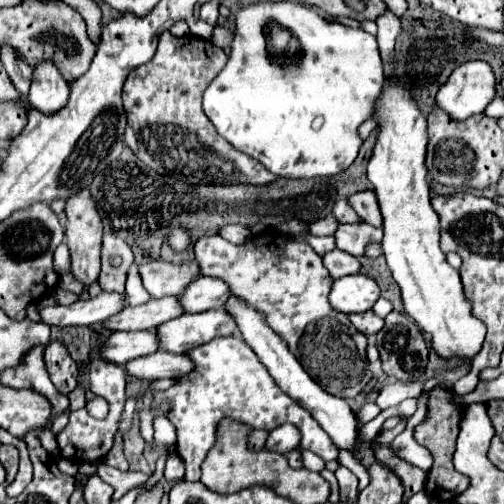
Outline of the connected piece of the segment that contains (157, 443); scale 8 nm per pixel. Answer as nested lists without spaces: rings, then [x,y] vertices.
[[[156,418],[154,442],[150,442],[150,448],[168,448],[174,444],[176,444],[176,430],[172,428],[172,422],[168,418]]]

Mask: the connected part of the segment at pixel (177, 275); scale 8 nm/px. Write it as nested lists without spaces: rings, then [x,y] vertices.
[[[158,258],[140,266],[140,276],[150,296],[154,298],[178,296],[184,292],[188,282],[200,276],[200,266],[196,266],[196,260],[174,264],[174,262],[164,262]]]

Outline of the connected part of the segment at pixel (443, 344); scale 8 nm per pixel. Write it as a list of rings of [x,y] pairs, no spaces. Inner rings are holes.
[[[396,74],[386,80],[374,104],[372,118],[378,124],[378,134],[368,160],[368,180],[374,184],[384,216],[382,250],[388,268],[402,290],[404,310],[430,334],[432,348],[438,356],[470,360],[482,348],[486,326],[472,316],[472,306],[464,296],[460,274],[446,262],[446,256],[440,250],[440,222],[430,206],[430,184],[424,164],[428,144],[426,118],[414,102],[412,92]]]

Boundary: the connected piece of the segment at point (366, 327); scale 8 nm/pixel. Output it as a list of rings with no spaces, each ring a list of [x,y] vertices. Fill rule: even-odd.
[[[368,310],[368,312],[364,312],[364,314],[350,314],[350,320],[352,320],[352,324],[362,332],[362,334],[376,334],[382,326],[384,326],[384,320],[382,318],[378,318],[376,314],[374,314],[374,310]]]

